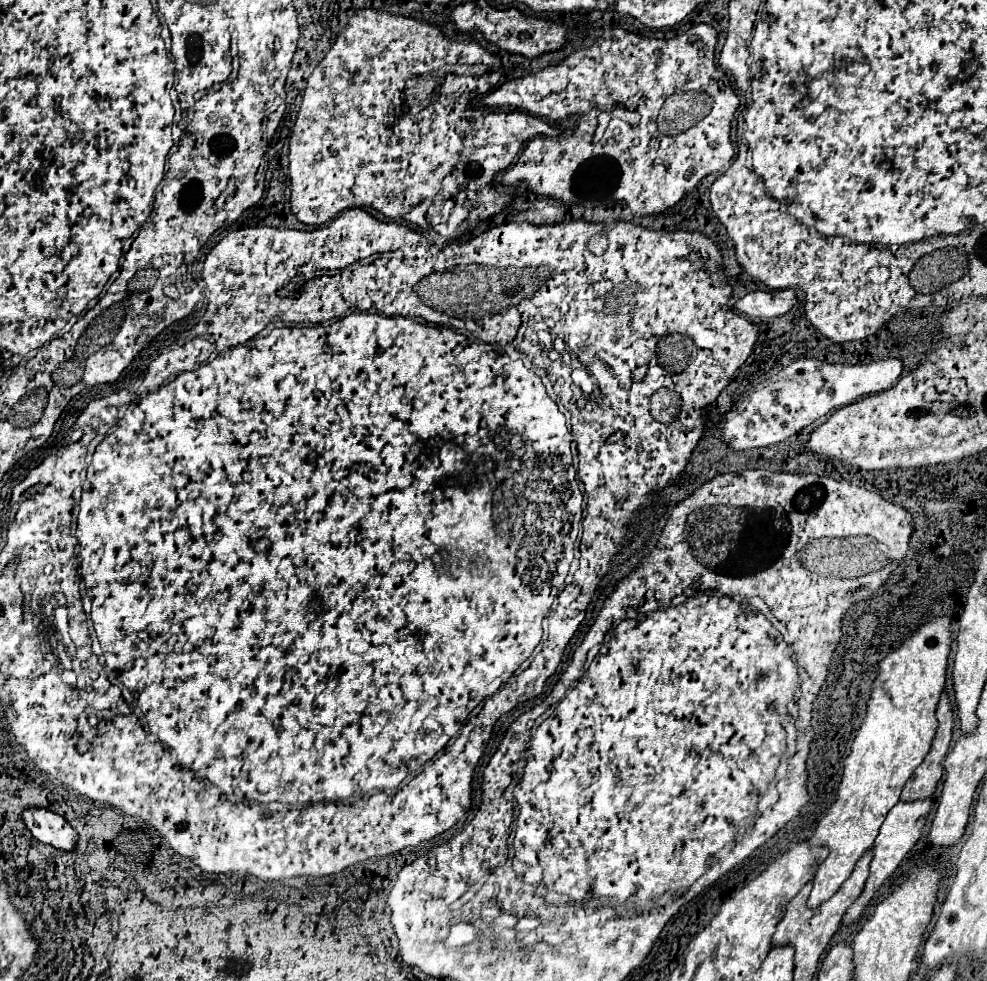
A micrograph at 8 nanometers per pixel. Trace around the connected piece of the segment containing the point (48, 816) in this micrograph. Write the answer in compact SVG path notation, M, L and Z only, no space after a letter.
M30 808L24 812L24 822L38 842L66 852L76 850L78 834L62 816L44 808Z

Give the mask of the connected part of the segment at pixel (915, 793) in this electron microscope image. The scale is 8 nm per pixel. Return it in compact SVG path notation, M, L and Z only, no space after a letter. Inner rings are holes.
M946 692L940 696L936 716L938 716L938 732L936 732L936 738L932 742L932 750L928 752L924 762L912 772L912 776L904 784L904 790L902 790L902 796L900 796L902 802L930 798L936 790L938 780L942 778L942 772L944 772L942 770L942 760L946 758L946 754L950 750L952 728L954 728L952 704L950 704L950 698L948 698Z

